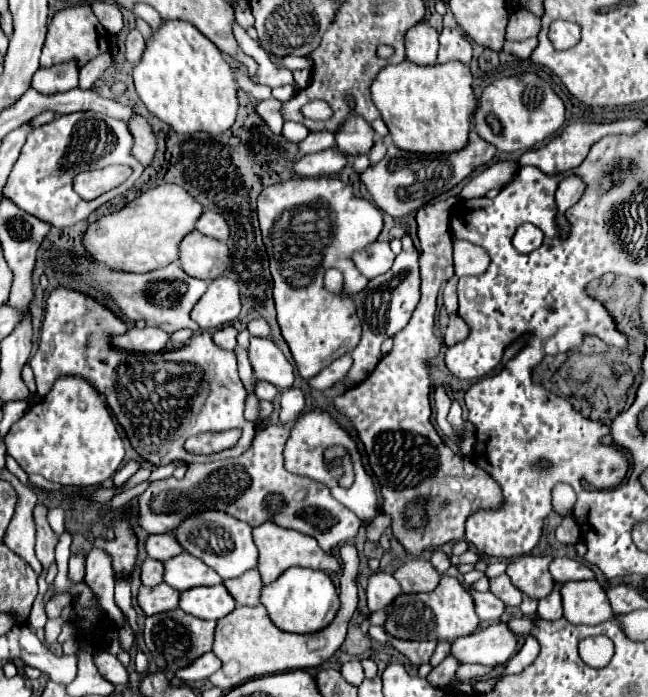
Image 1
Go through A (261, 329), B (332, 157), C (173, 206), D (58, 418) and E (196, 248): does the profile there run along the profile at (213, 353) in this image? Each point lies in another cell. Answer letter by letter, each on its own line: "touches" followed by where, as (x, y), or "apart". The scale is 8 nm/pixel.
A: apart
B: apart
C: apart
D: touches (91, 384)
E: apart

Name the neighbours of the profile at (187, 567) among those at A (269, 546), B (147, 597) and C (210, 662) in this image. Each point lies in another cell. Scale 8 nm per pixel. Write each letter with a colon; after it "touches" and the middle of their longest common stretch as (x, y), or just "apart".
A: apart
B: touches (171, 586)
C: apart

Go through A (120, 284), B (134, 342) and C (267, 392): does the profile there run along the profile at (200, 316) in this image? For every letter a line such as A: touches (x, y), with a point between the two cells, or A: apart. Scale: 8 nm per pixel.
A: touches (195, 304)
B: apart
C: apart

